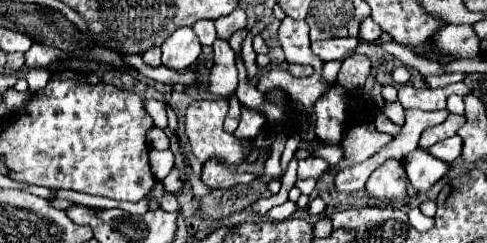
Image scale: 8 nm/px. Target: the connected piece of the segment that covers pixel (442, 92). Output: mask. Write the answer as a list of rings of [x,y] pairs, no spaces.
[[[458,82],[446,88],[412,88],[410,84],[402,84],[398,88],[398,100],[404,108],[418,108],[418,110],[442,110],[446,106],[446,98],[450,94],[468,94],[468,88]]]

